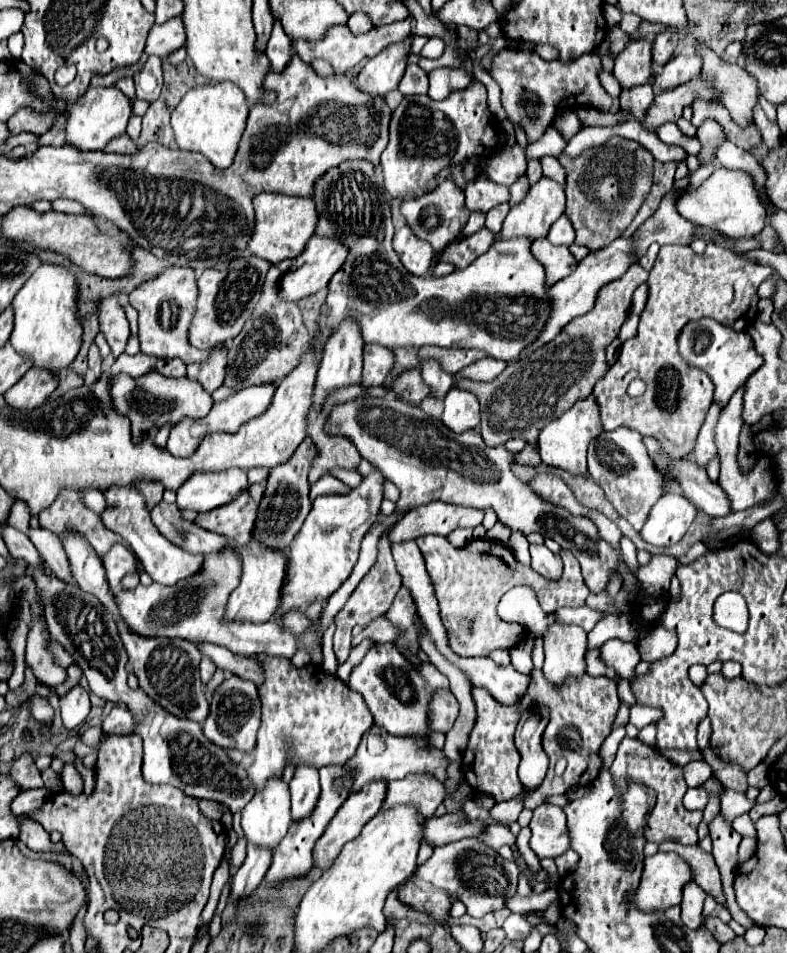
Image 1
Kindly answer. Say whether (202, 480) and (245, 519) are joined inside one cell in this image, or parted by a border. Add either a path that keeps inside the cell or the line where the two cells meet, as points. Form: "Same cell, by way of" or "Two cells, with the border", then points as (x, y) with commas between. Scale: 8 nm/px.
Two cells, with the border (199, 513), (206, 513), (219, 507), (227, 506), (229, 503), (234, 502), (242, 492), (248, 491)

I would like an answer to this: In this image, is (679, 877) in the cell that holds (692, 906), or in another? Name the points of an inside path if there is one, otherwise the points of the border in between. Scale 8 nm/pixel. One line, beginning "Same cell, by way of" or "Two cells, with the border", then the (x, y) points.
Two cells, with the border (679, 907), (681, 906), (683, 900), (683, 889), (689, 883), (694, 882)

